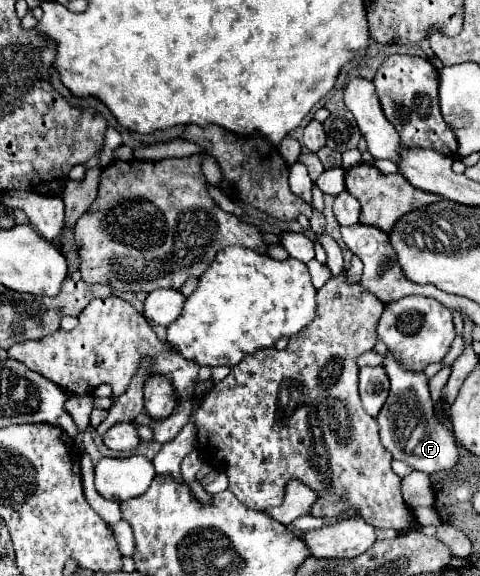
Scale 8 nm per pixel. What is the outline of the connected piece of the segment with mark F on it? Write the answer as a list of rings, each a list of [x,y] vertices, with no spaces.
[[[387,351],[383,367],[391,379],[389,397],[377,417],[383,445],[389,449],[393,459],[405,461],[415,471],[427,475],[437,471],[451,471],[455,465],[459,465],[463,447],[455,441],[451,429],[437,419],[425,373],[403,369],[403,363],[391,351]]]

